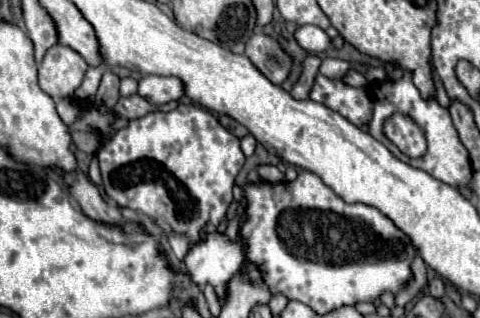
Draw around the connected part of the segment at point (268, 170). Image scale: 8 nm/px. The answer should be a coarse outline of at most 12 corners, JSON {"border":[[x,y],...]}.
{"border":[[259,165],[259,175],[271,183],[285,181],[273,165]]}

